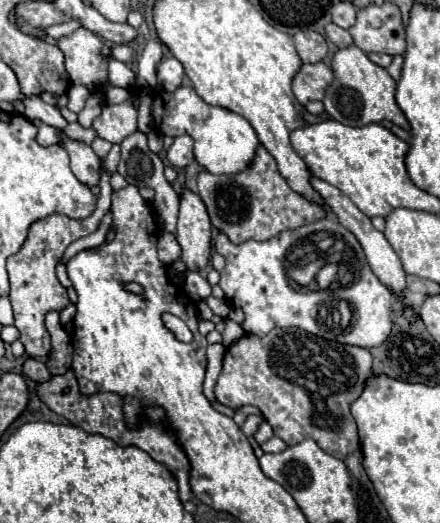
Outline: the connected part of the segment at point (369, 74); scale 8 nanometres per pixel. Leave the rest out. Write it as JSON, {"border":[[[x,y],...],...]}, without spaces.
{"border":[[[354,44],[336,50],[332,56],[332,72],[334,72],[334,80],[326,88],[324,106],[326,106],[326,112],[334,120],[338,120],[346,126],[366,126],[372,122],[382,122],[386,118],[386,120],[394,122],[396,126],[410,130],[410,124],[408,124],[404,112],[400,110],[400,106],[394,100],[394,92],[396,92],[394,78],[386,72],[386,68],[376,66],[366,56],[366,52],[362,52]]]}

